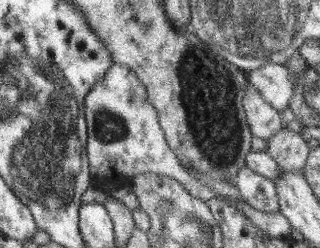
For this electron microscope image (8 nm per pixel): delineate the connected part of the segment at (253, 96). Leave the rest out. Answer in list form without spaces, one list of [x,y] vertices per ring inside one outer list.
[[[253,84],[247,86],[243,107],[244,112],[247,112],[247,121],[251,126],[251,132],[263,140],[269,140],[284,127],[278,110],[262,97]]]

